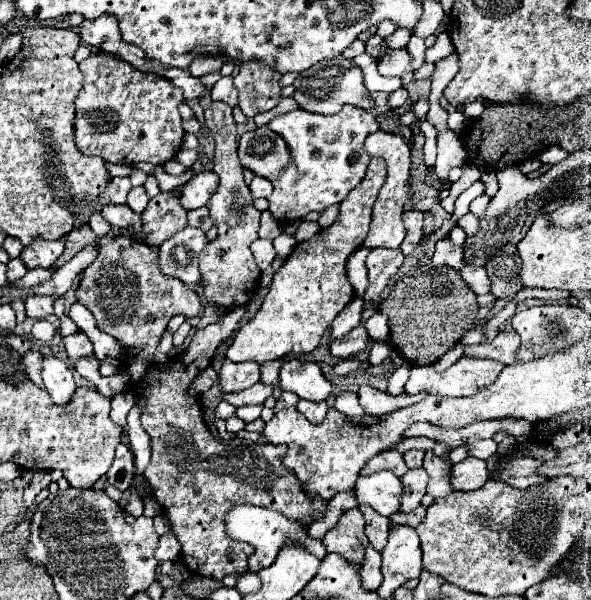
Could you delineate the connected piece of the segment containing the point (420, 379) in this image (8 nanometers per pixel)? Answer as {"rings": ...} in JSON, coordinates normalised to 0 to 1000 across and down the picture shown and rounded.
{"rings":[[[780,593],[777,603],[770,603],[763,613],[753,620],[739,620],[729,610],[697,610],[692,632],[685,640],[685,655],[699,658],[711,653],[726,653],[731,658],[745,660],[800,660],[810,647],[831,643],[844,620],[851,617],[851,607],[824,597],[797,597],[797,593]]]}

